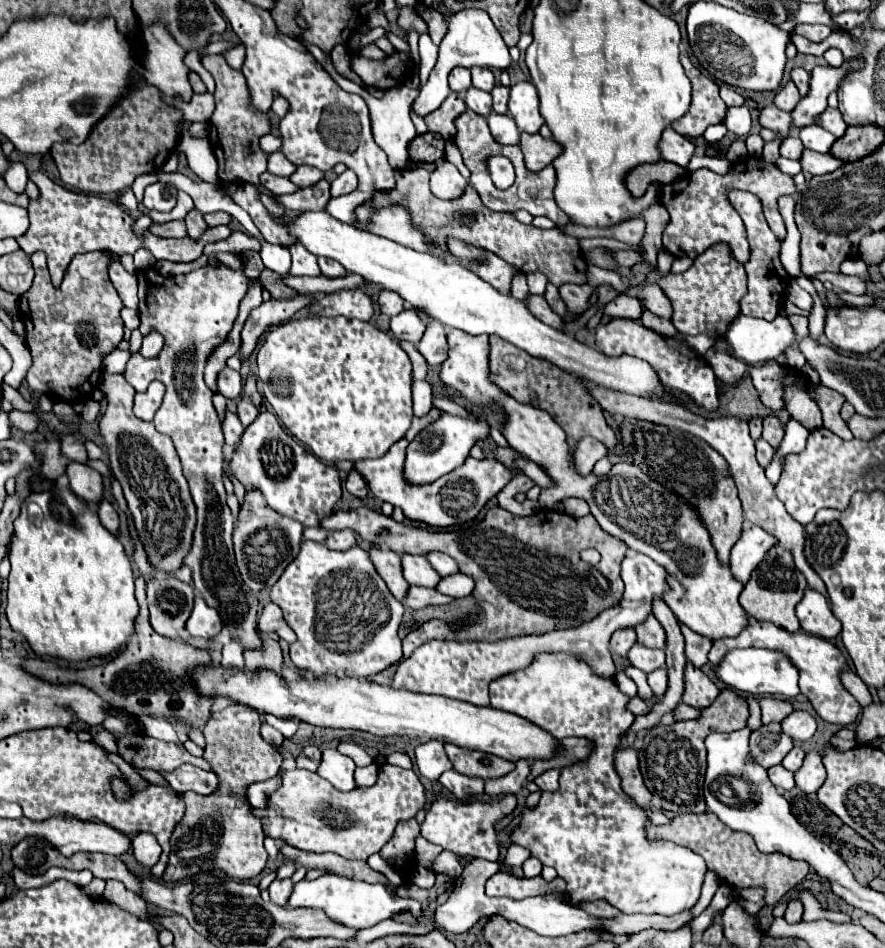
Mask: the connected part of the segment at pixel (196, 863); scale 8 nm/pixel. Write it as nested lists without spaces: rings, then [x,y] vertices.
[[[229,705],[223,711],[213,713],[203,727],[207,741],[203,757],[213,765],[221,787],[211,795],[199,795],[193,791],[183,793],[187,813],[171,835],[171,855],[163,873],[165,881],[179,883],[205,871],[223,871],[235,881],[249,881],[263,871],[267,863],[263,829],[259,827],[259,821],[251,817],[251,807],[243,795],[243,789],[249,783],[275,777],[283,757],[279,755],[277,747],[263,741],[259,727],[261,715],[253,709],[243,709],[243,705]]]

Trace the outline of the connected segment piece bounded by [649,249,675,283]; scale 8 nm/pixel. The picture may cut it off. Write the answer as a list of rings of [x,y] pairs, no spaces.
[[[661,249],[659,255],[657,255],[657,265],[659,265],[659,269],[653,271],[653,273],[649,273],[649,281],[655,283],[655,281],[661,279],[663,275],[667,275],[667,273],[671,271],[671,263],[673,263],[673,259],[675,259],[675,257],[673,257],[671,253],[667,253],[665,249]]]

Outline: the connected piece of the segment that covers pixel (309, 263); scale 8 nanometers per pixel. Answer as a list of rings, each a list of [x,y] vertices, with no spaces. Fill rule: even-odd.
[[[295,243],[293,247],[289,247],[289,251],[291,251],[291,257],[293,257],[293,265],[291,265],[287,275],[293,275],[293,277],[321,275],[321,269],[317,265],[317,257],[313,253],[309,253],[301,243]]]

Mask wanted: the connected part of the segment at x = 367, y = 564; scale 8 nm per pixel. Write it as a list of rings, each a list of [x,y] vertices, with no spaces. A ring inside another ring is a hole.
[[[303,541],[299,557],[295,557],[281,579],[271,587],[271,601],[281,607],[287,625],[297,635],[297,641],[291,645],[291,661],[301,671],[309,671],[313,675],[351,673],[353,677],[369,677],[399,663],[403,657],[397,635],[403,617],[403,605],[393,595],[389,595],[389,589],[375,571],[369,553],[357,545],[341,553],[327,549],[323,543]]]

